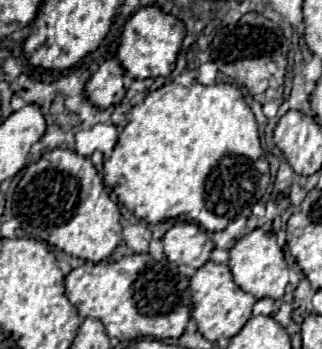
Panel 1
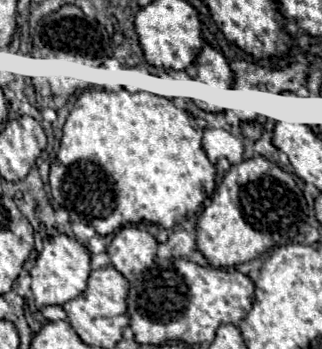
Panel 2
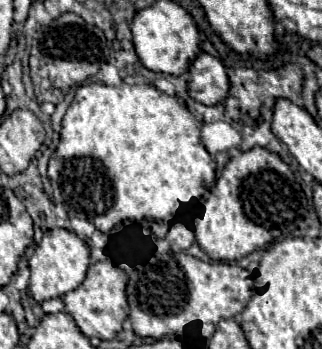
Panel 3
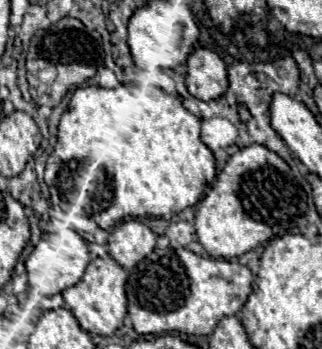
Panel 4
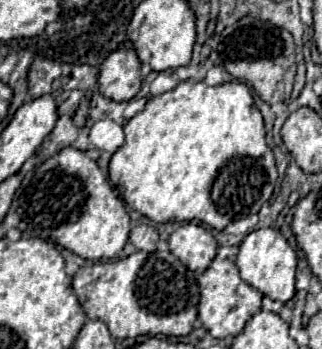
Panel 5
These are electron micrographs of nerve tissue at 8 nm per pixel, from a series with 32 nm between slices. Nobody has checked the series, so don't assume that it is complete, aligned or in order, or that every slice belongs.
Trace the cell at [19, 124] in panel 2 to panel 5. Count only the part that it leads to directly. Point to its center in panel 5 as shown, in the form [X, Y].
[311, 143]

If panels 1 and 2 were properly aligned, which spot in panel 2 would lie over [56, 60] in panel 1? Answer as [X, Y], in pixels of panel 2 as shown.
[266, 54]

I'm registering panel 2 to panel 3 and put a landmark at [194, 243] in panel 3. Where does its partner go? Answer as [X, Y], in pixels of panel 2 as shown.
[193, 249]

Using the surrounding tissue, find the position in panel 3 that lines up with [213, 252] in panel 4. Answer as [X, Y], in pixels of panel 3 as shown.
[212, 255]

